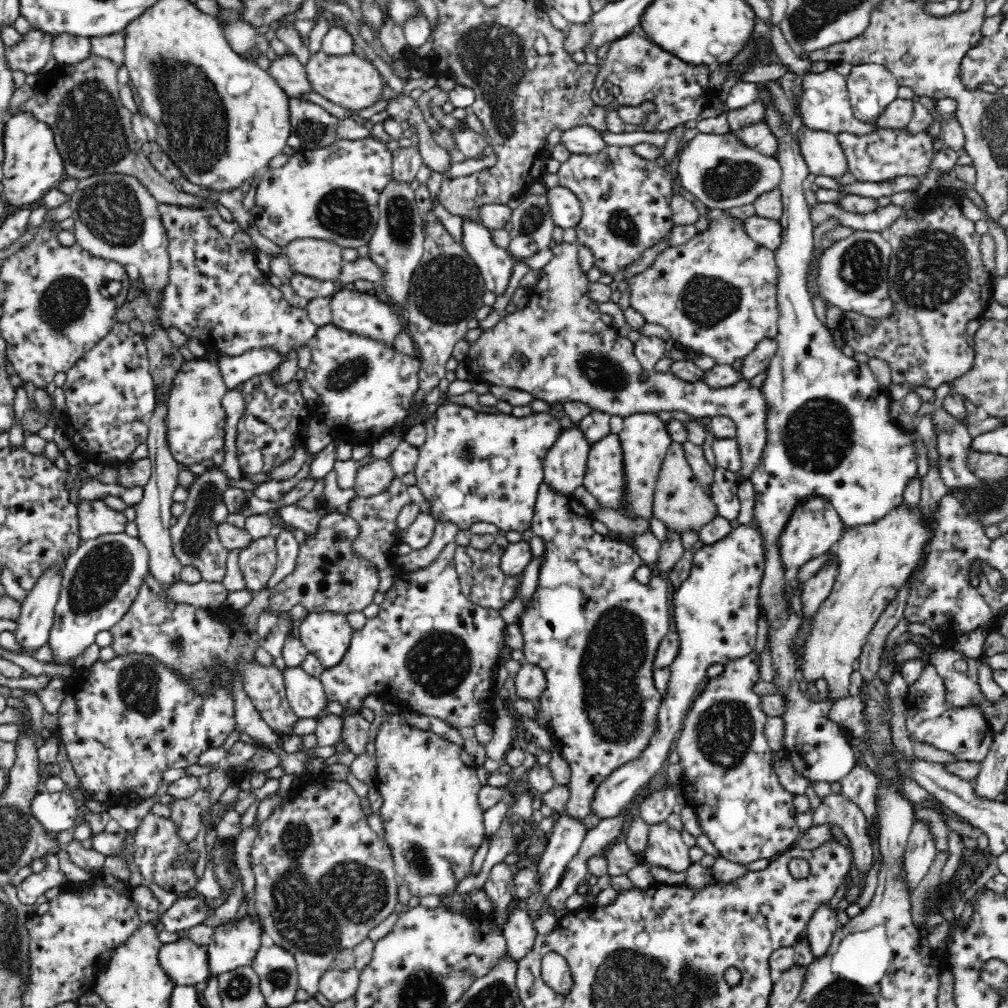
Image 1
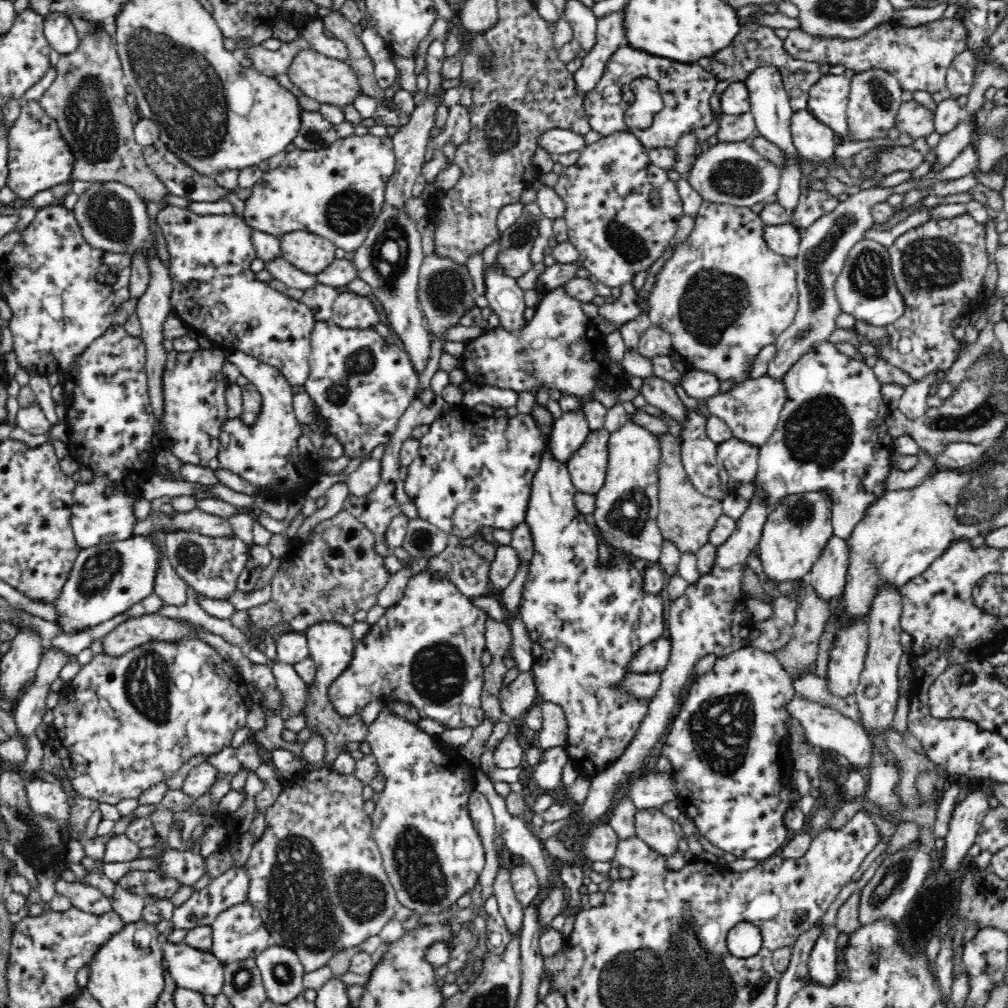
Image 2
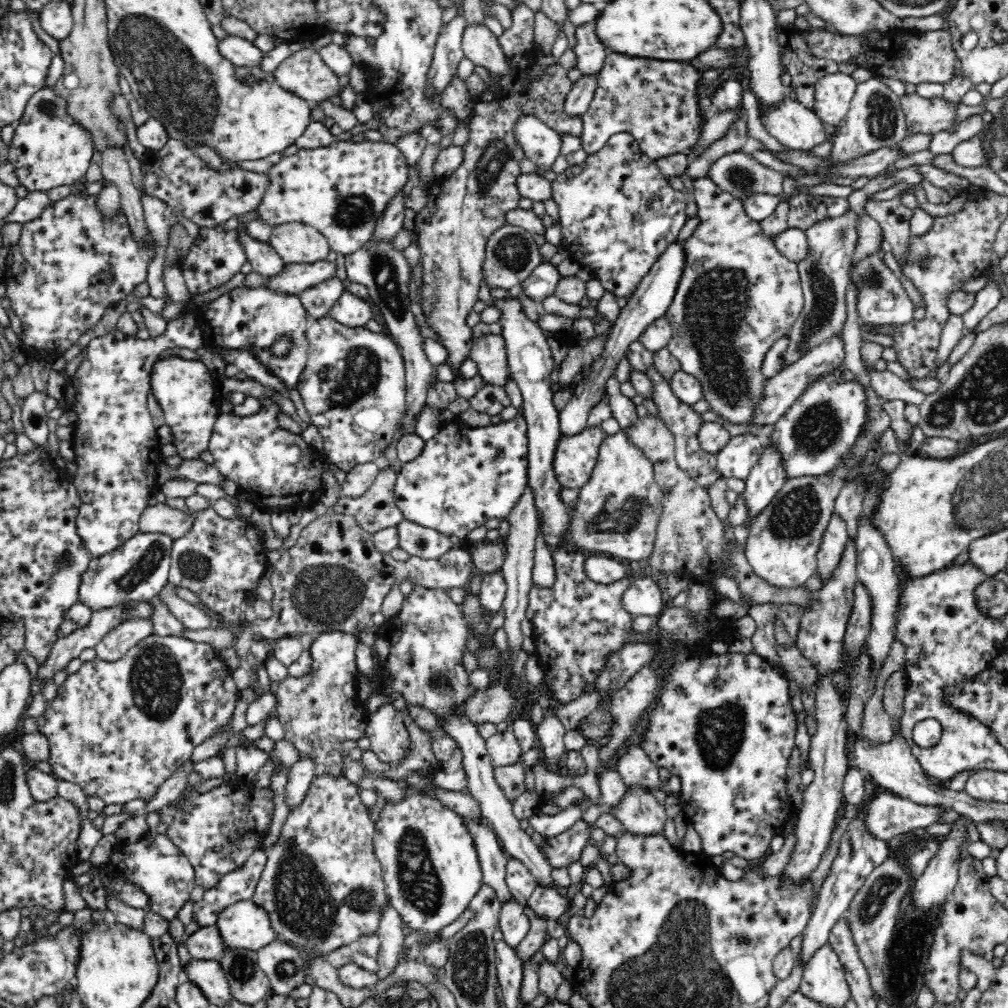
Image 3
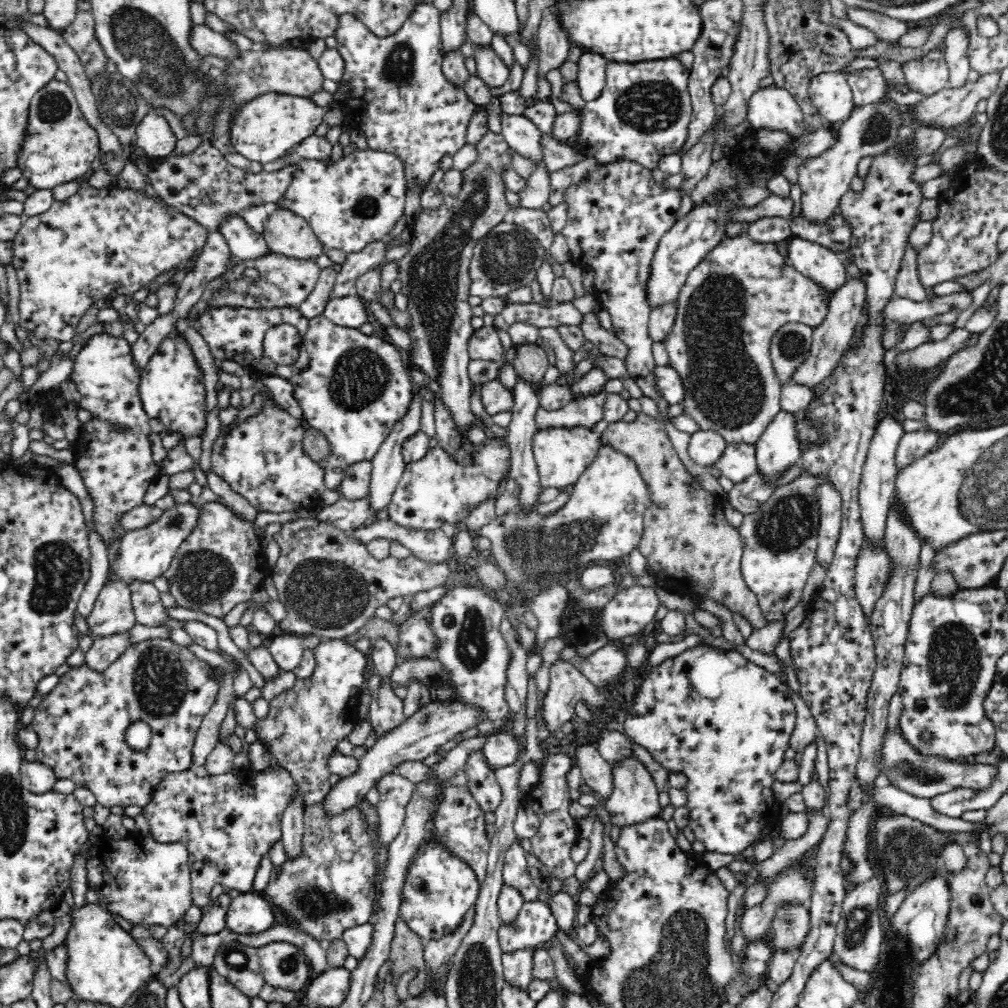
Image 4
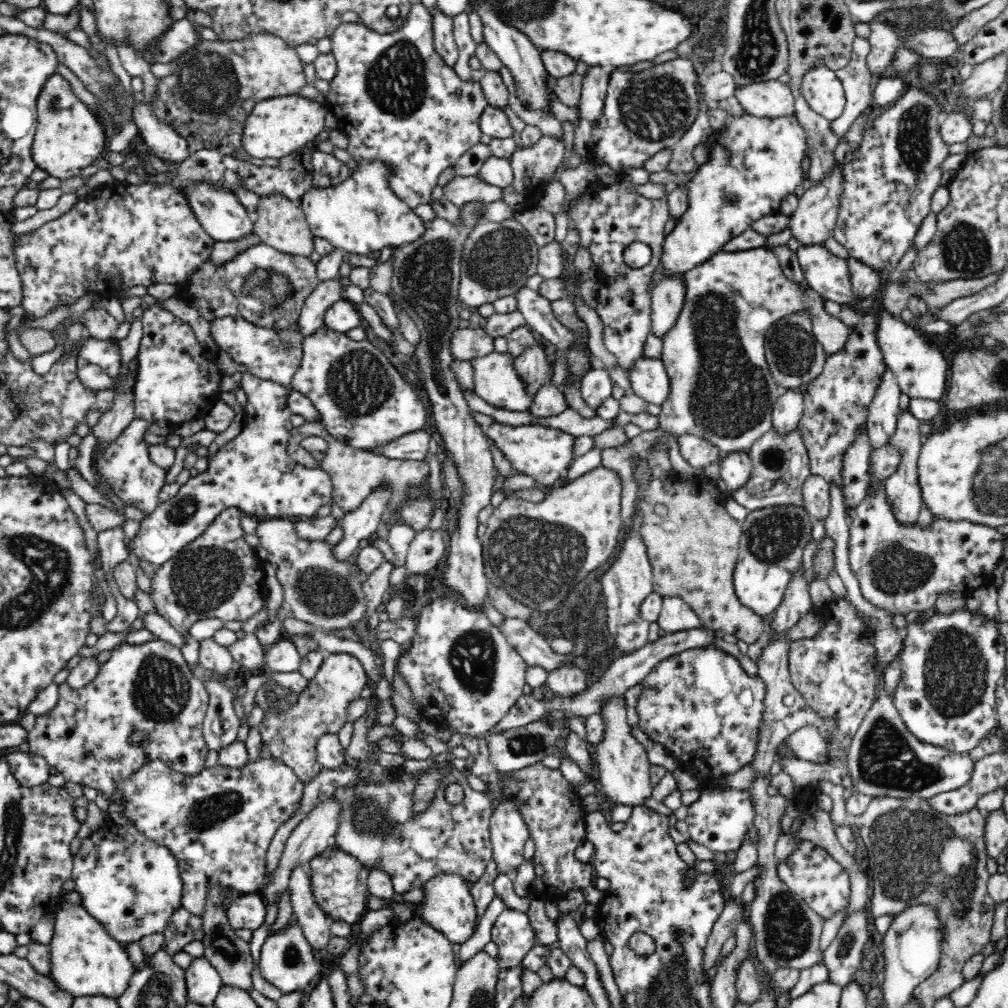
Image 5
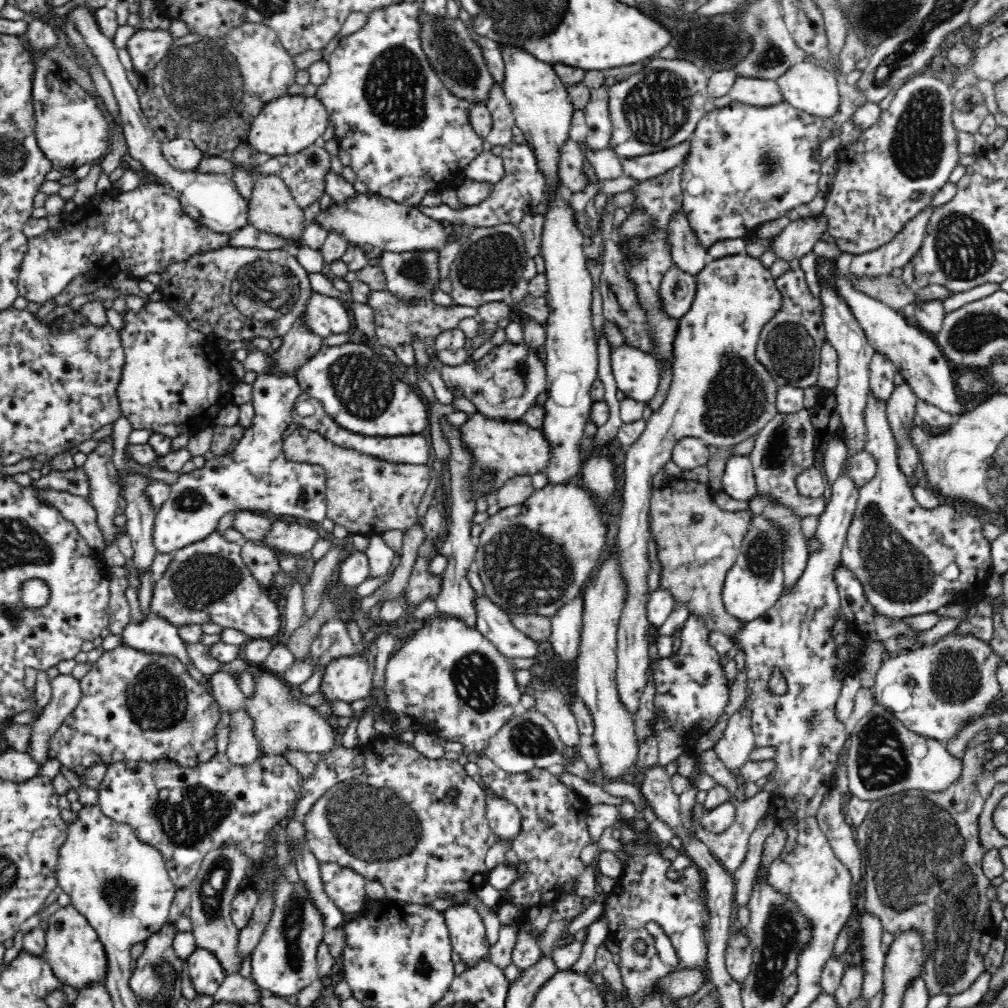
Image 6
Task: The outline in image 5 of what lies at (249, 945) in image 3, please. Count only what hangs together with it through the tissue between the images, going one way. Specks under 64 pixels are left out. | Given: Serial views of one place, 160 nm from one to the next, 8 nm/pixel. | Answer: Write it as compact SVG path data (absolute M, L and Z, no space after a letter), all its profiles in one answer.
M257 892L232 894L227 908L230 925L236 930L257 930L264 923L266 913L267 906Z

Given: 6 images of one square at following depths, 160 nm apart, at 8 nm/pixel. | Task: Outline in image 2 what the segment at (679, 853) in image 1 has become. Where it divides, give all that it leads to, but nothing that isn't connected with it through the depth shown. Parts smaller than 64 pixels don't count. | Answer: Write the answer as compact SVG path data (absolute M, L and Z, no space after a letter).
M636 808L634 832L652 850L667 857L678 850L678 837L672 821L660 808Z

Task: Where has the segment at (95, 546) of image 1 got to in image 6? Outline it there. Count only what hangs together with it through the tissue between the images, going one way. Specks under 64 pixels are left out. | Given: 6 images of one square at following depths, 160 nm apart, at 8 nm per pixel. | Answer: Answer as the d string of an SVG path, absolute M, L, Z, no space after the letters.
M258 375L253 383L251 403L256 411L252 426L246 429L244 438L238 442L236 450L228 456L217 456L190 472L180 473L178 481L171 485L168 500L157 510L153 538L158 553L172 553L185 548L196 541L210 536L216 530L220 518L235 509L251 509L254 513L275 514L276 516L293 516L302 518L312 524L320 523L326 518L326 474L322 466L292 461L285 458L283 452L283 432L293 422L297 398L303 393L300 383L294 377L274 377L274 375Z

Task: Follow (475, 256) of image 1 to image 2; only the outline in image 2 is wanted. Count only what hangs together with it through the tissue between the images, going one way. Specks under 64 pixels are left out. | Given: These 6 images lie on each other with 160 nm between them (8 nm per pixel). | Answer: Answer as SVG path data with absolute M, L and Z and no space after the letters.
M498 265L485 270L485 297L488 306L497 314L500 326L510 333L521 333L528 320L524 318L524 291L516 279L502 273Z

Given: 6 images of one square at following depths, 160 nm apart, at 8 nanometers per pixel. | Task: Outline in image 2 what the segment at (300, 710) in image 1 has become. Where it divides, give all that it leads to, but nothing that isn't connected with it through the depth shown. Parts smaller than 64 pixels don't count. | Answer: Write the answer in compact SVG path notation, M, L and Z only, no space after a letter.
M275 660L270 664L270 667L276 679L277 688L288 704L290 714L298 714L306 704L309 684L298 677L293 665Z

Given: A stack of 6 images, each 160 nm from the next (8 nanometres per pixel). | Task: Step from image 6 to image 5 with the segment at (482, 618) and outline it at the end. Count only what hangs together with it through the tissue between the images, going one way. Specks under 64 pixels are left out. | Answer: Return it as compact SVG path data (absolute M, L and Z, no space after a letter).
M505 617L502 624L496 627L528 666L542 666L550 671L566 662L566 655L554 653L550 648L551 643L534 631L531 623Z

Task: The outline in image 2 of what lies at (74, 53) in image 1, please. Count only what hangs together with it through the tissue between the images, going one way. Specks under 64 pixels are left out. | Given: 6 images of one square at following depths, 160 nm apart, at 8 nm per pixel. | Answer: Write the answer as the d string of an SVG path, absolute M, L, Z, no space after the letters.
M54 12L43 19L45 37L56 52L70 54L72 50L76 50L80 37L69 16Z

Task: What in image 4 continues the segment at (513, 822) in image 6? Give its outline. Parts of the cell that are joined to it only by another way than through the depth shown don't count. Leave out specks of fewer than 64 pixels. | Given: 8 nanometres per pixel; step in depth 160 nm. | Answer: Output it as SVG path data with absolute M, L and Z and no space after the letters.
M514 840L504 852L503 879L508 887L512 886L521 892L525 902L538 902L542 892L534 885L527 866L527 854L522 843Z

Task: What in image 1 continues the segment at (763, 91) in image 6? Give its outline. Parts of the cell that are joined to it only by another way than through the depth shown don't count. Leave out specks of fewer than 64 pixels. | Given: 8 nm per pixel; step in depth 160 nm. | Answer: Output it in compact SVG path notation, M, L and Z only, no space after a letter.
M803 124L796 134L801 155L809 172L817 176L842 176L848 165L837 135L808 128Z

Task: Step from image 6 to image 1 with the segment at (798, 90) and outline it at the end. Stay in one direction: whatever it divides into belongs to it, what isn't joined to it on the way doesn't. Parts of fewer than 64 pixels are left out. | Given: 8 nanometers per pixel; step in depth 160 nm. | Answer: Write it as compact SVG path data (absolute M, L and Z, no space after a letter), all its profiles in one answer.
M830 69L822 72L822 74L806 76L799 112L803 118L803 124L808 128L826 131L835 135L847 132L864 136L874 132L876 129L884 129L879 128L879 126L869 126L856 120L850 106L847 78Z

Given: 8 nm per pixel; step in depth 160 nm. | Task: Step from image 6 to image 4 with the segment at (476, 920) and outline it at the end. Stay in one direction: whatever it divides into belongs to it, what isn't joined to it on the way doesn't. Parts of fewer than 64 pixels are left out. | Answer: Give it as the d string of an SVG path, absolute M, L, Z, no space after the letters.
M426 838L409 866L402 890L400 915L422 941L442 940L460 926L468 909L475 906L480 883L470 865Z

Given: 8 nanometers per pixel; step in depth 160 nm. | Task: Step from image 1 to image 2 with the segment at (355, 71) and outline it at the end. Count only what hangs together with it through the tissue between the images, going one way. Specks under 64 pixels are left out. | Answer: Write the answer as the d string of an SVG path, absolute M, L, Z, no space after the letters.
M309 48L301 50L294 56L293 64L288 68L288 78L297 86L301 95L306 95L321 104L333 104L339 107L352 104L361 93L357 77L347 62L339 62Z

